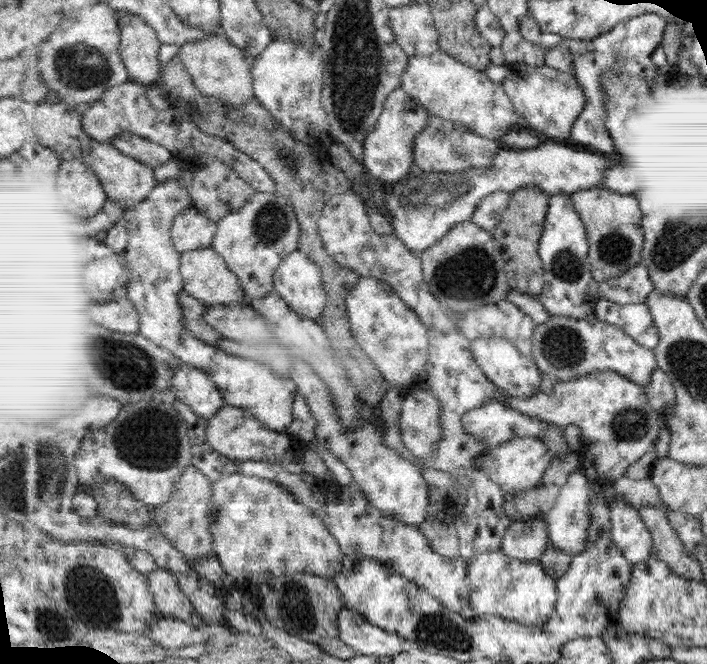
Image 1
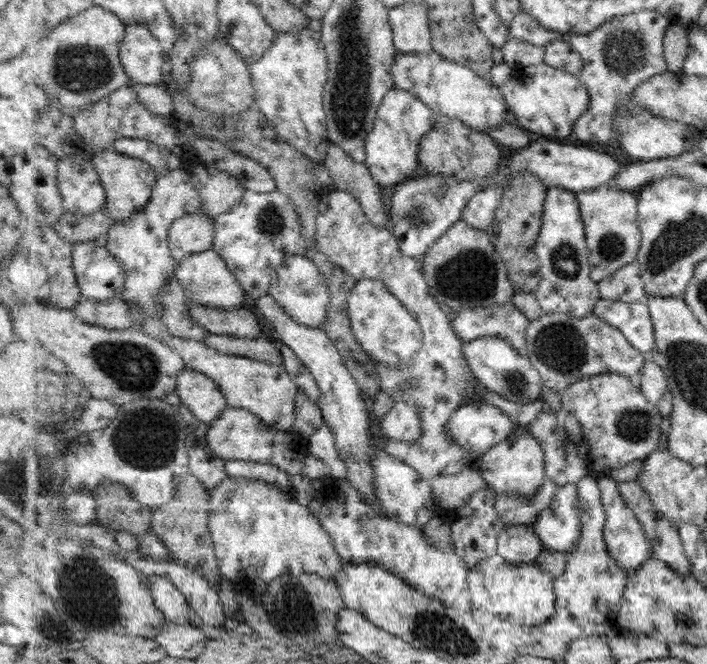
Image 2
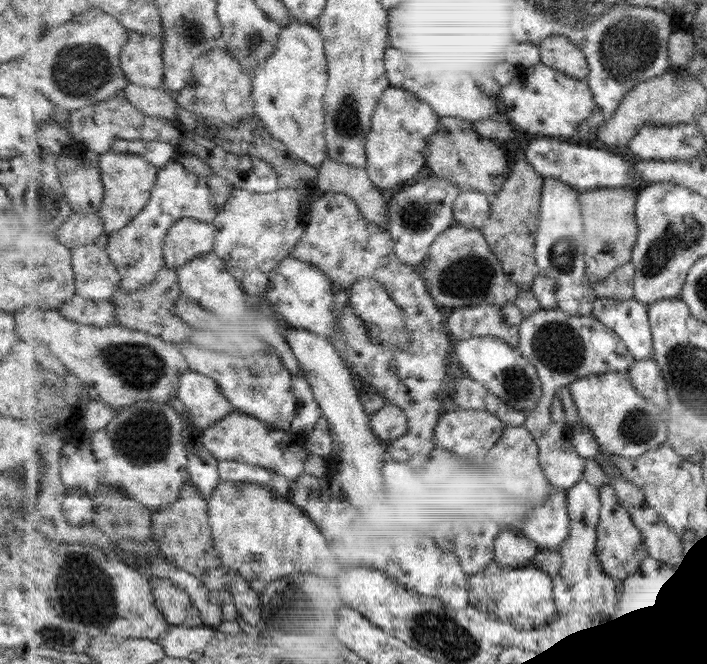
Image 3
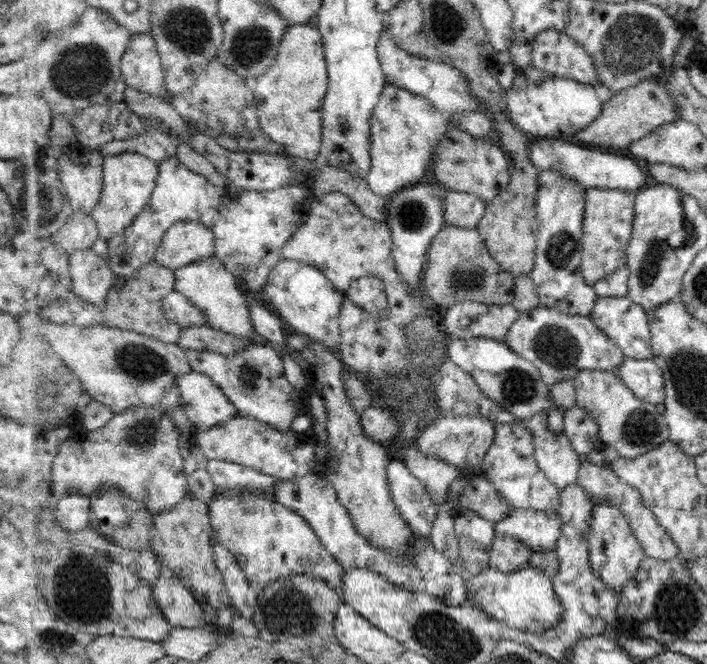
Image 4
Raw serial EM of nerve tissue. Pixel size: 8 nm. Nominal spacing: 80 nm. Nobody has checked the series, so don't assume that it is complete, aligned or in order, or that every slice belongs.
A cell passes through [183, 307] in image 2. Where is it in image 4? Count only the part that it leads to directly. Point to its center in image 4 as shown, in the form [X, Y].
[137, 304]

